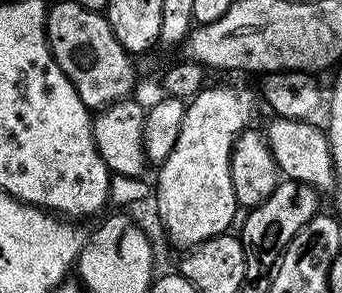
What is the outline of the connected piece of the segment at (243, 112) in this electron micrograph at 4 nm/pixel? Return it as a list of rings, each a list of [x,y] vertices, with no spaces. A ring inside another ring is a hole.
[[[222,84],[219,88],[213,88],[213,86],[207,86],[194,97],[193,100],[186,104],[186,113],[182,119],[182,129],[180,134],[176,138],[176,146],[172,146],[172,150],[168,154],[168,158],[157,169],[158,172],[158,184],[156,180],[156,192],[158,188],[158,216],[162,219],[162,224],[166,227],[166,232],[170,235],[170,240],[174,244],[179,244],[179,249],[189,250],[194,248],[200,242],[204,242],[208,238],[216,238],[217,236],[225,236],[231,231],[230,228],[240,216],[240,209],[238,207],[238,199],[236,194],[232,190],[232,178],[230,177],[230,150],[234,146],[234,138],[245,132],[247,128],[251,127],[252,120],[250,120],[250,111],[254,108],[254,96],[246,88],[233,88],[230,84]]]

